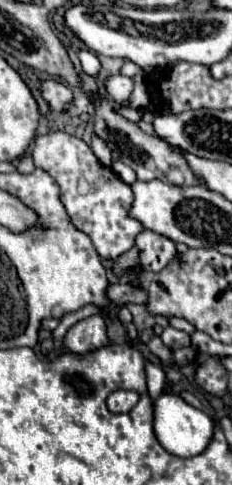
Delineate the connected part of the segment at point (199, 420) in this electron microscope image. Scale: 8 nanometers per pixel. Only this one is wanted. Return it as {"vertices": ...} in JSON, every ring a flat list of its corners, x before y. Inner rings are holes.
{"vertices":[[163,393,155,401,153,431,157,435,157,441,163,445,163,449,167,449,171,455,177,455,177,457,195,457,195,455,203,453,207,449,207,445,211,443,213,429,215,429,215,425,211,421,211,417,205,415,203,411,191,407,189,403,185,403,179,395]]}

